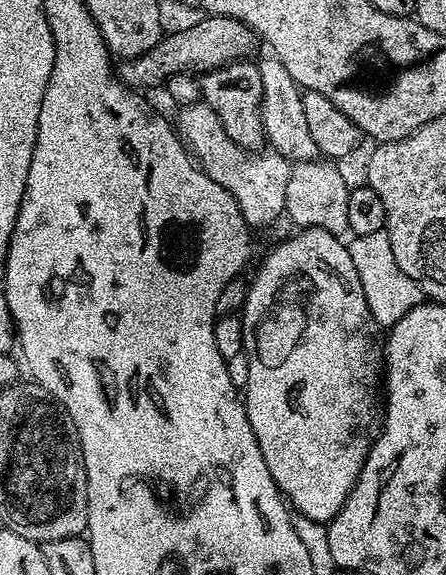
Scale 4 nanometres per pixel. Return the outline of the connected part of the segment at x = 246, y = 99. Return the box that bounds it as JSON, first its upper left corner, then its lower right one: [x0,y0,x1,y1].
[199,59,265,150]

